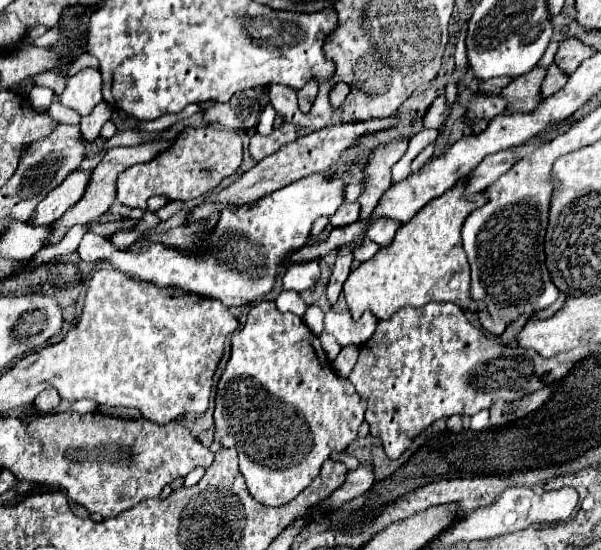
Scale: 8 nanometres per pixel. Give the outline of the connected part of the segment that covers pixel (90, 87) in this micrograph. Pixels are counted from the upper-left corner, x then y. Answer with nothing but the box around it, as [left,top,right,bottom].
[59,69,101,115]

